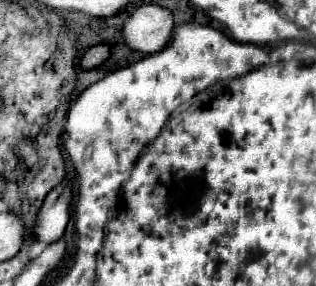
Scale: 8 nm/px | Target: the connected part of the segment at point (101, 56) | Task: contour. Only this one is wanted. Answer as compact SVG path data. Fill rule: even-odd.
M104 43L102 45L94 45L94 47L90 47L90 49L84 51L84 55L80 59L80 65L82 65L82 69L96 69L108 57L110 57L110 47L108 45L104 45Z

